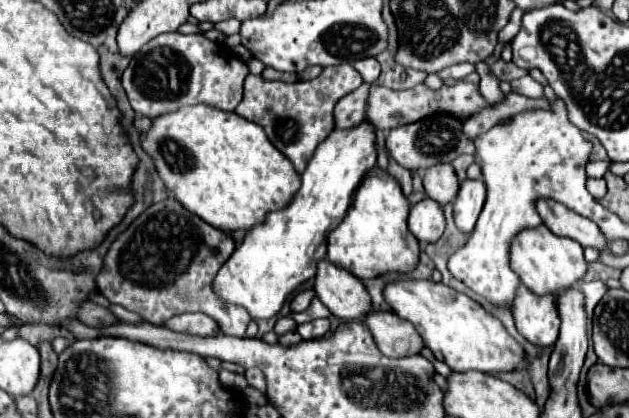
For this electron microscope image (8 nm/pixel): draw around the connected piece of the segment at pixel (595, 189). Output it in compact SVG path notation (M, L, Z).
M588 178L588 182L586 182L586 188L588 188L588 192L594 196L594 198L602 198L604 194L606 194L606 182L604 182L604 178Z

